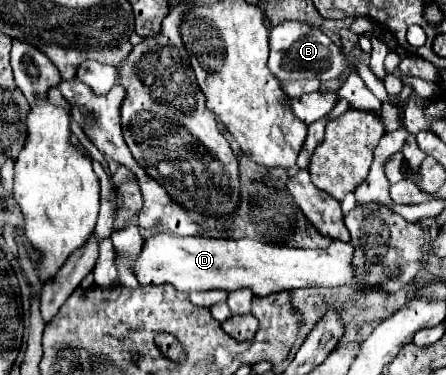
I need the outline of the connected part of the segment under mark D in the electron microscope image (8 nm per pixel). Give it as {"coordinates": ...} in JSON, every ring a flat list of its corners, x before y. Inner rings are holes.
{"coordinates":[[152,234,144,240,140,256,130,266,132,274,142,286,150,284,172,284,182,292,202,292,202,290,226,290,234,292,240,288,250,288,256,296,268,296,282,290,296,290,306,286,336,288,346,284,356,284,358,276,352,264,354,246,334,240,324,250,306,250,264,244,260,240,232,240,232,238,206,238,206,236,170,236]]}

